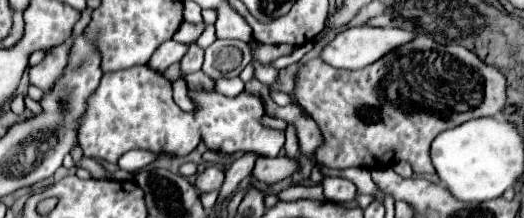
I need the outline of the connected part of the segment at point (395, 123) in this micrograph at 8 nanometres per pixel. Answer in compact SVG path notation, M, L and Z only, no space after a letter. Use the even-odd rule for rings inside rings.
M420 35L418 41L394 49L382 61L360 71L332 69L322 59L306 63L298 73L294 97L306 113L318 123L326 145L318 149L318 161L330 169L392 167L396 161L412 165L414 173L436 173L430 159L430 145L438 133L452 129L476 117L496 117L506 105L506 77L500 69L486 65L478 55L462 45L438 45Z

